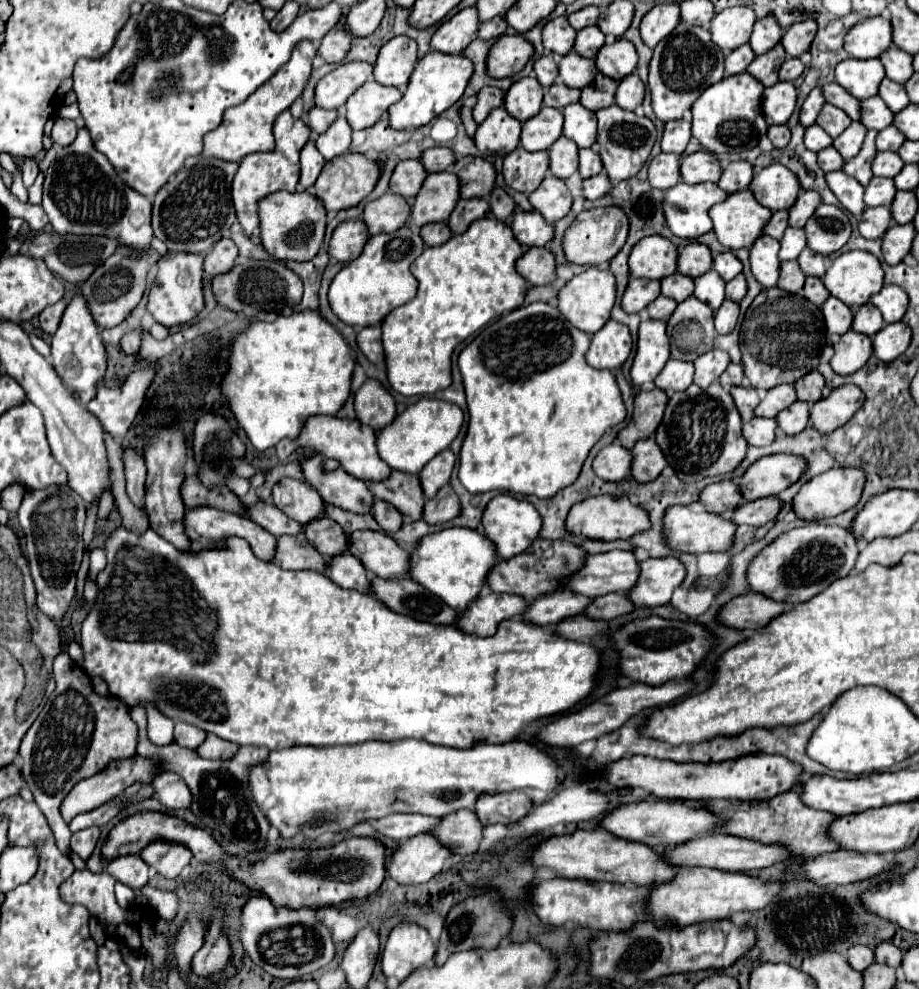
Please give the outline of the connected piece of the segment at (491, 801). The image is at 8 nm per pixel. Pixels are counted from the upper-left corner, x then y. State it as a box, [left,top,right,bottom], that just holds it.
[475,791,533,825]

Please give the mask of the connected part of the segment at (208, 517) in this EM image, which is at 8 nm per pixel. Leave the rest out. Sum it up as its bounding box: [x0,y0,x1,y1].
[183,505,277,561]

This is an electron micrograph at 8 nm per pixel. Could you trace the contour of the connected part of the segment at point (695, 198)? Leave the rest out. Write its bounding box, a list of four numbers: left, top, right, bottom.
[663,183,725,239]

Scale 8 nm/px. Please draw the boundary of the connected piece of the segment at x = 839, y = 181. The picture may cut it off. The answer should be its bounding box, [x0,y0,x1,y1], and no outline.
[825,171,865,217]

